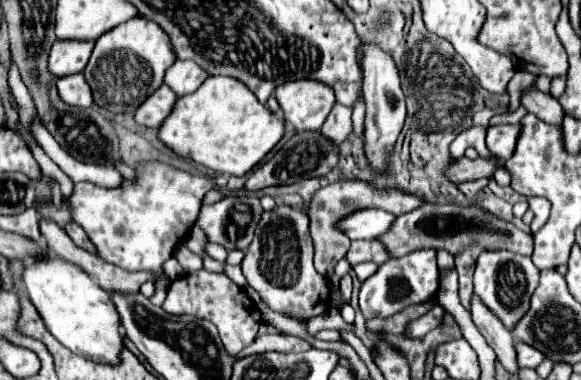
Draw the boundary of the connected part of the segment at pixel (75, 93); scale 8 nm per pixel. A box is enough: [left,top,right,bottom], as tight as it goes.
[57,73,93,107]

